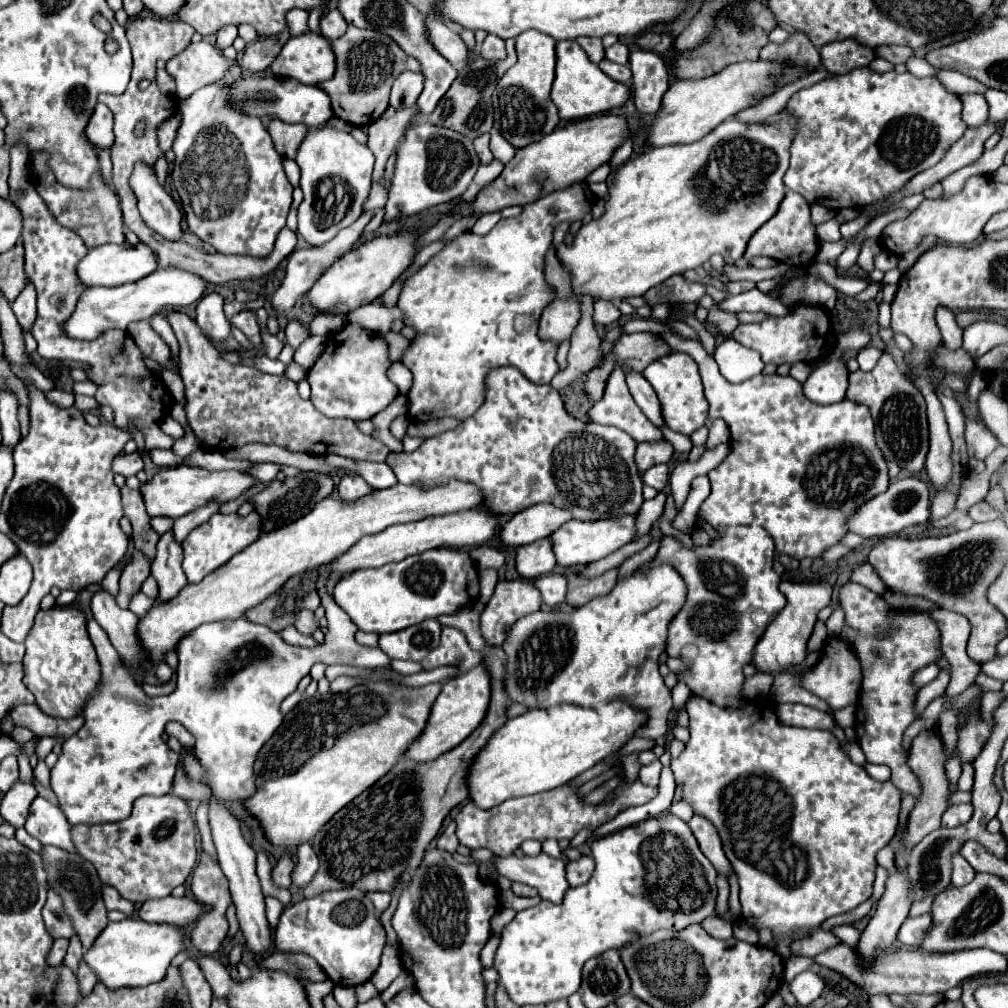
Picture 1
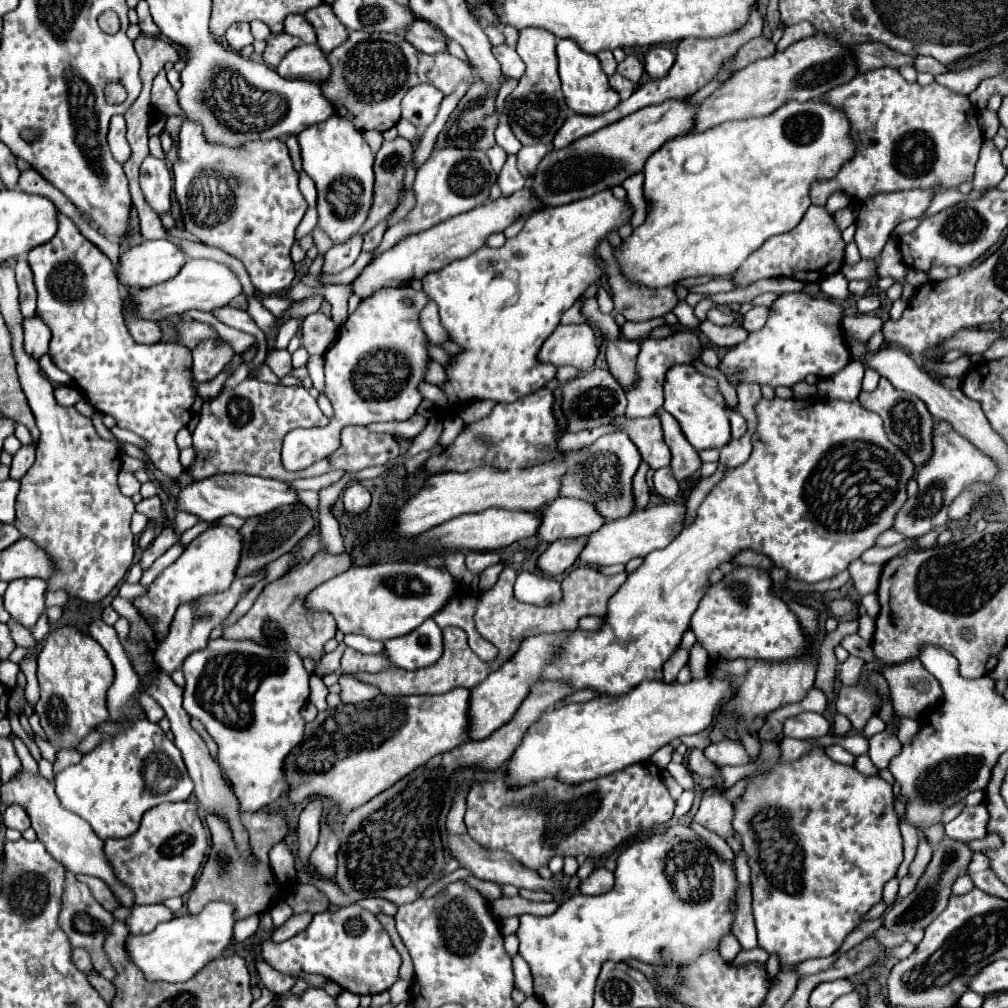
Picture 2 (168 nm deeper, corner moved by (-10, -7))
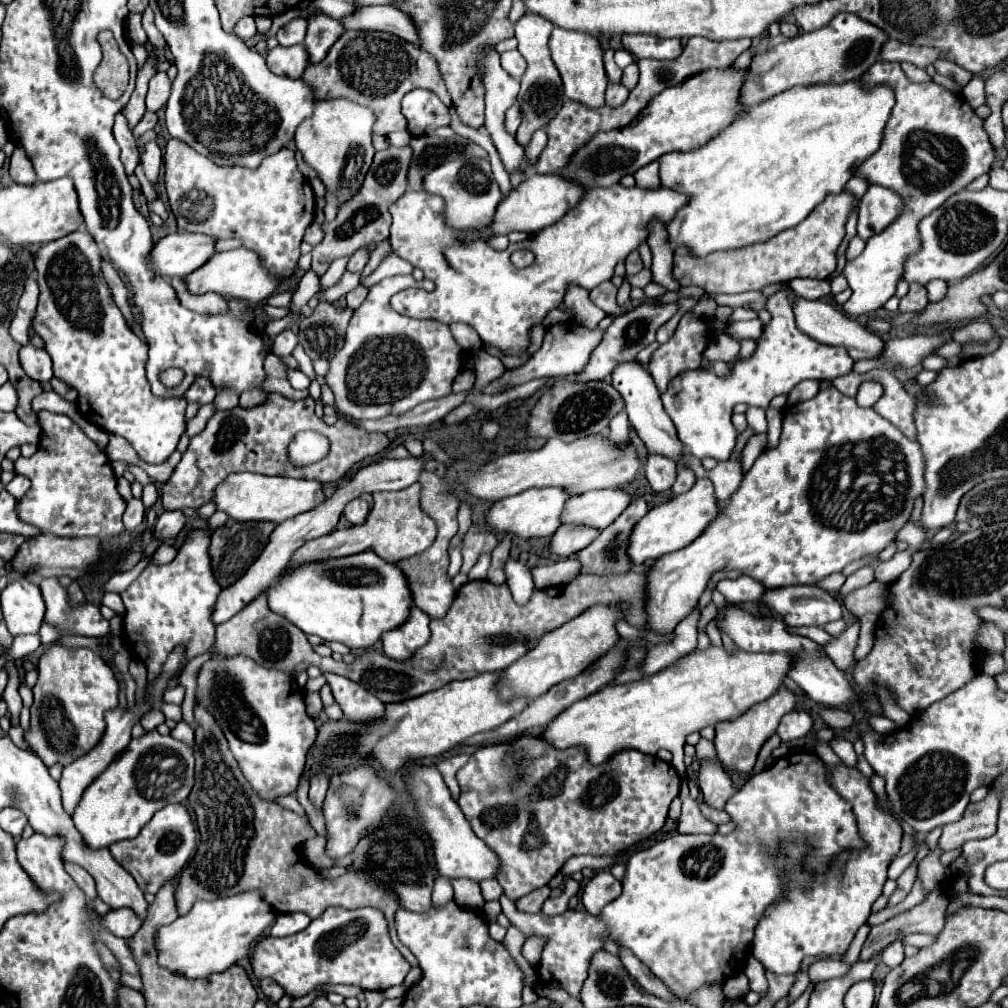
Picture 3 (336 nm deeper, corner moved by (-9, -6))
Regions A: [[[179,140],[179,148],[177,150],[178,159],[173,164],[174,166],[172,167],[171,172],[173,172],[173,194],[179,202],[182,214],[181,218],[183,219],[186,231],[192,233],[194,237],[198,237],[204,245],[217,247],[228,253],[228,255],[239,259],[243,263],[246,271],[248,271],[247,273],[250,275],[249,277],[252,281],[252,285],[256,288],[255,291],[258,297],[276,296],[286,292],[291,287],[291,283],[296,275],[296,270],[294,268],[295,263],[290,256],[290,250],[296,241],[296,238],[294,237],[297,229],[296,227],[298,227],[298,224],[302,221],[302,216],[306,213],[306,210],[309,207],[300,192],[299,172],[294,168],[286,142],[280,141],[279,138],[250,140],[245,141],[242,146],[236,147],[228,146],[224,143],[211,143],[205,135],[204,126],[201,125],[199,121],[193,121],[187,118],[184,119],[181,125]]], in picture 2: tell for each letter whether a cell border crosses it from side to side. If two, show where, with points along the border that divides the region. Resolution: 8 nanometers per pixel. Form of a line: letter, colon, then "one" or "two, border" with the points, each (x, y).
A: one

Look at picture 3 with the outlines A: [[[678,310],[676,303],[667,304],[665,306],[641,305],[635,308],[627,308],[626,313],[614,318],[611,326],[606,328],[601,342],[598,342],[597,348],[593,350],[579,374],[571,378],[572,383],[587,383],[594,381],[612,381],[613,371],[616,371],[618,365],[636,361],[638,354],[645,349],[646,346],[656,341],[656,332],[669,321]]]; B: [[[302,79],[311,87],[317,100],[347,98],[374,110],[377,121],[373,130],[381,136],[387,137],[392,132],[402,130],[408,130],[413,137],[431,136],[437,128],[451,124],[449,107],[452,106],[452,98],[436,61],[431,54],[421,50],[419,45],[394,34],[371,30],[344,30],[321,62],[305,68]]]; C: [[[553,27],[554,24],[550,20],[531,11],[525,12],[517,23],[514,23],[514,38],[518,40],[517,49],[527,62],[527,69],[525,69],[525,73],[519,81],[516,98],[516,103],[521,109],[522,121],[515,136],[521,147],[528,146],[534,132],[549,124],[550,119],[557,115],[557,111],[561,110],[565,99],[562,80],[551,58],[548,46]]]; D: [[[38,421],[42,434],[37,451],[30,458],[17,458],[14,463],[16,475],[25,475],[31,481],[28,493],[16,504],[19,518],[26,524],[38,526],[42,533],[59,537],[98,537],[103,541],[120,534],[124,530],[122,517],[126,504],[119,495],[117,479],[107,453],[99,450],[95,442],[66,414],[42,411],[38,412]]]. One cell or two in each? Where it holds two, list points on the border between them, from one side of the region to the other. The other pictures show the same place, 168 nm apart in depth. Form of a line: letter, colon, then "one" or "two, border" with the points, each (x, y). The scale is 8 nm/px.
A: one
B: two, border (448, 107), (430, 89), (411, 89), (401, 99), (401, 114), (406, 129)
C: one
D: one

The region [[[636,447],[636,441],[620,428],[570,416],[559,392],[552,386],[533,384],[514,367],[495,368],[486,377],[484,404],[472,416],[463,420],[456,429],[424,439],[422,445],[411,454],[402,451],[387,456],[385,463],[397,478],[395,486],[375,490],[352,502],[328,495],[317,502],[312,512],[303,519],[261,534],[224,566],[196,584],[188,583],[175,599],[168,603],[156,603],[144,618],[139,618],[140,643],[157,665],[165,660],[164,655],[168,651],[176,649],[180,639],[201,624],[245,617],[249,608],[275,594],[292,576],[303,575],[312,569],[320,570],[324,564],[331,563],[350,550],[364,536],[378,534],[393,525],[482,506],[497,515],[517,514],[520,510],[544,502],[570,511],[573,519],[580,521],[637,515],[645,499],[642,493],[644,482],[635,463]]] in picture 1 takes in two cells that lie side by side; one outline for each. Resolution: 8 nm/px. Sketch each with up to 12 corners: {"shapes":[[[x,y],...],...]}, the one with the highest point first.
{"shapes":[[[517,368],[456,429],[385,463],[397,483],[481,487],[484,508],[548,502],[637,515],[624,430],[566,412]],[[457,479],[396,483],[261,534],[139,618],[152,662],[245,617],[364,536],[482,508]]]}

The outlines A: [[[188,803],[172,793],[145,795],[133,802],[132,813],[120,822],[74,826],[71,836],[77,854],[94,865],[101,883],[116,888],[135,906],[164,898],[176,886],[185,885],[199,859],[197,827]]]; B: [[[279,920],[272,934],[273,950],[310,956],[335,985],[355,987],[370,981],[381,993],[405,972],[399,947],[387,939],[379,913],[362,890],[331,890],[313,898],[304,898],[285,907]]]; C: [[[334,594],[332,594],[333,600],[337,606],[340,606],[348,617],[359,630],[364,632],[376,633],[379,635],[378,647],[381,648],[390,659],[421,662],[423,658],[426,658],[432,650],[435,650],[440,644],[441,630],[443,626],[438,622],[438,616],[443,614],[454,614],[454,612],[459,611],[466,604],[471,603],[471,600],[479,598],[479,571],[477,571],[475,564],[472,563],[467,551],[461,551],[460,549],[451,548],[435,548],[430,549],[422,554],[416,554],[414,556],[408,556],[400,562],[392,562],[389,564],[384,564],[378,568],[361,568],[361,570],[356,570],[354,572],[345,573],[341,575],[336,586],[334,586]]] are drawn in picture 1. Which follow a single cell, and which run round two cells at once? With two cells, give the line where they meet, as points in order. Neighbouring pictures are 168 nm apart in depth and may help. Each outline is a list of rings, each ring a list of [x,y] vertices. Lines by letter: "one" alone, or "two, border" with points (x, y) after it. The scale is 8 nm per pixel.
A: one
B: two, border (387, 939), (381, 951), (379, 965), (370, 976), (370, 980)
C: two, border (436, 619), (427, 618), (398, 631), (385, 632), (379, 635)

